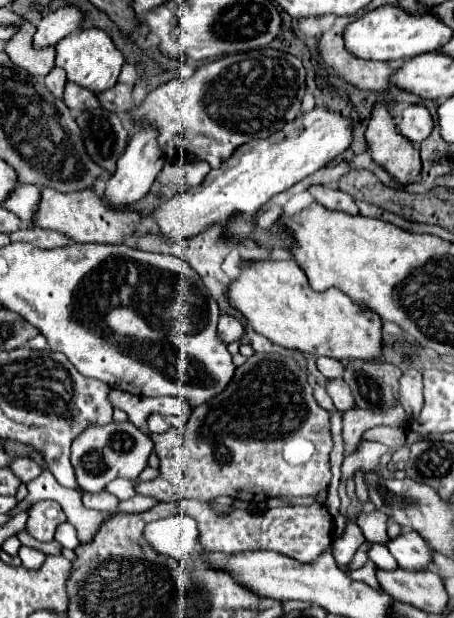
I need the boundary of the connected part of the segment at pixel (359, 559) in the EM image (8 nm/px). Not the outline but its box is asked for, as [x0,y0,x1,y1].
[346,541,370,571]

